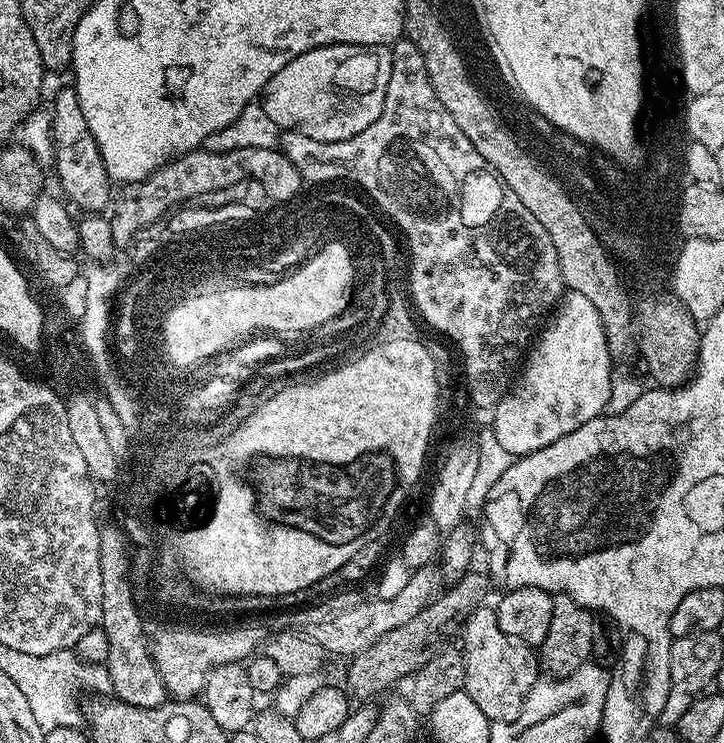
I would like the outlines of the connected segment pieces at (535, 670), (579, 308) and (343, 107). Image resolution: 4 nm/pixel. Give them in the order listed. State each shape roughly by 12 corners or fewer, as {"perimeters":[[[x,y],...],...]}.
{"perimeters":[[[495,607],[462,629],[464,691],[509,724],[537,680],[528,644],[503,633]],[[565,291],[491,413],[519,458],[607,409],[593,303]],[[383,44],[286,62],[262,103],[281,130],[349,140],[378,122]]]}

